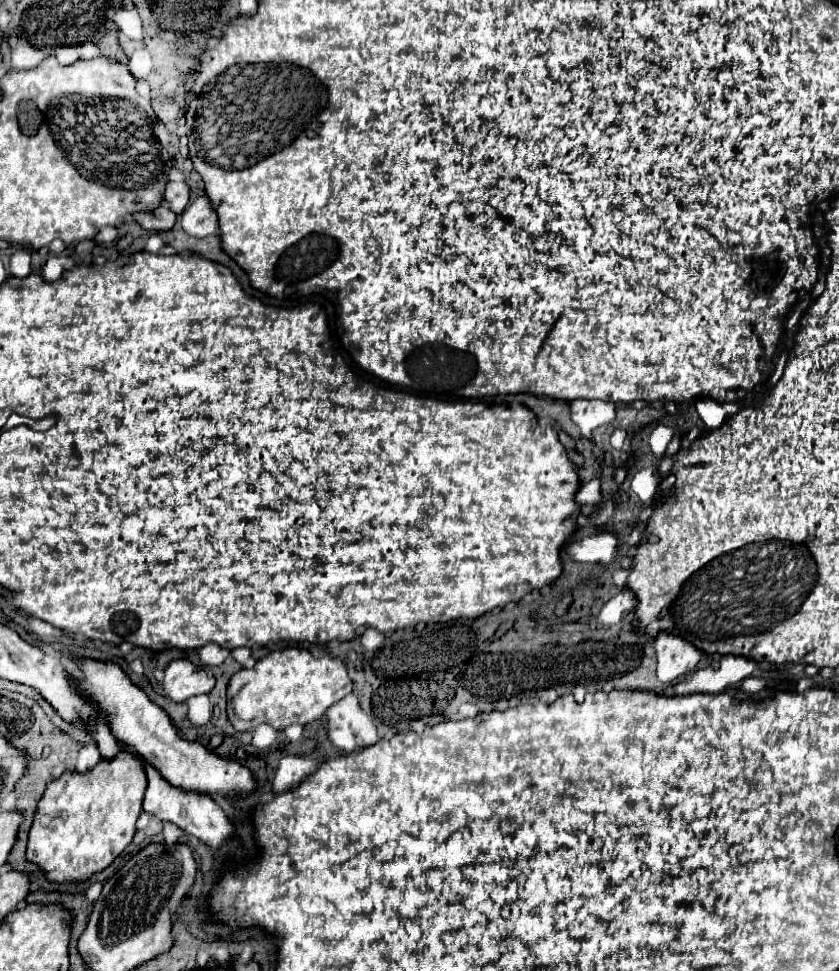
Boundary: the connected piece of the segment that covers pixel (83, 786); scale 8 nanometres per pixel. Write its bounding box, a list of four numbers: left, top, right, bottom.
[28,752,146,882]

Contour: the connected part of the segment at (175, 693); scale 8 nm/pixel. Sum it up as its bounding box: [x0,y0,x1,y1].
[164,660,216,702]

